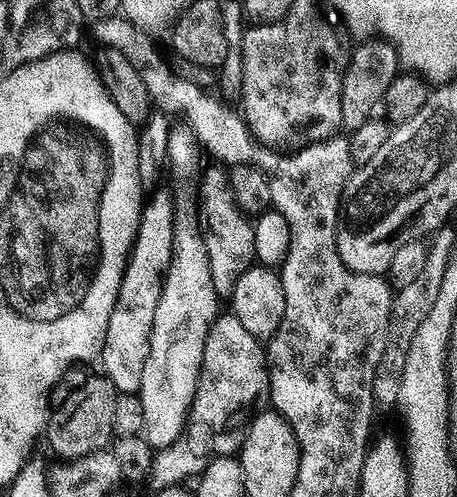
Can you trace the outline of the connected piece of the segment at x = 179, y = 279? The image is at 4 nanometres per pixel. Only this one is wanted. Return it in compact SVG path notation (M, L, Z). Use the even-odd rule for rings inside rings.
M181 218L178 223L172 261L164 275L158 309L154 309L150 353L142 368L142 385L138 392L144 418L142 435L154 449L169 447L184 432L202 369L208 330L218 314L216 284L211 280L214 263L207 255L208 248L197 220L192 219Z

